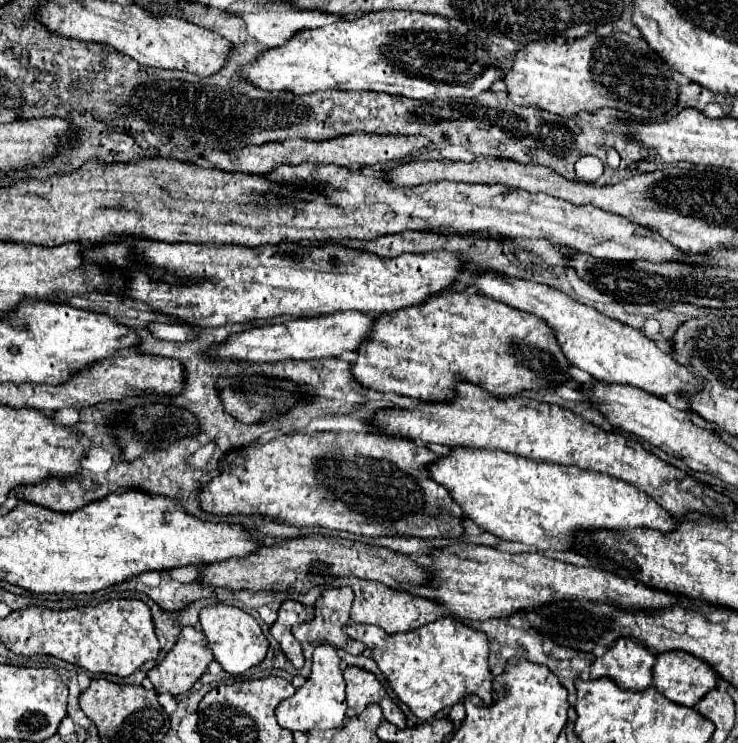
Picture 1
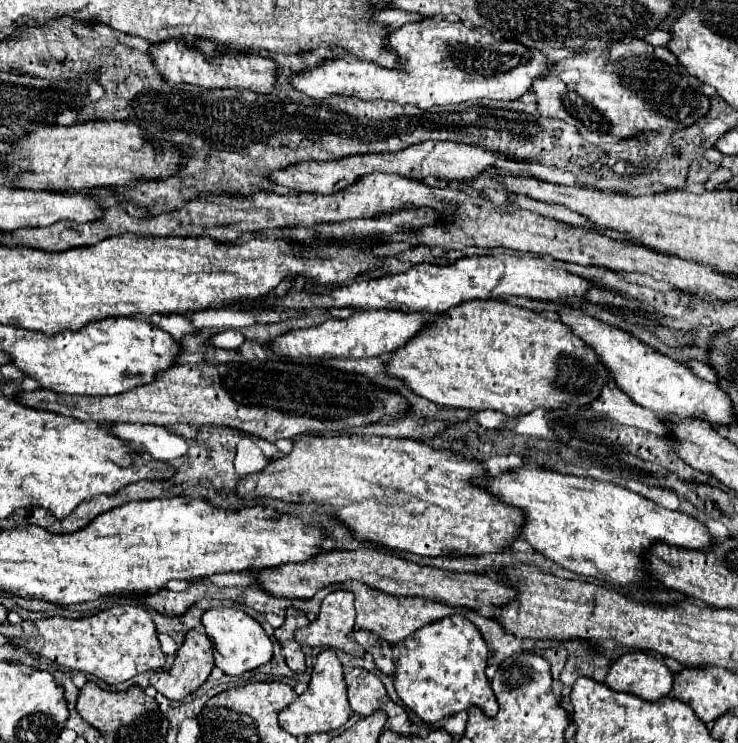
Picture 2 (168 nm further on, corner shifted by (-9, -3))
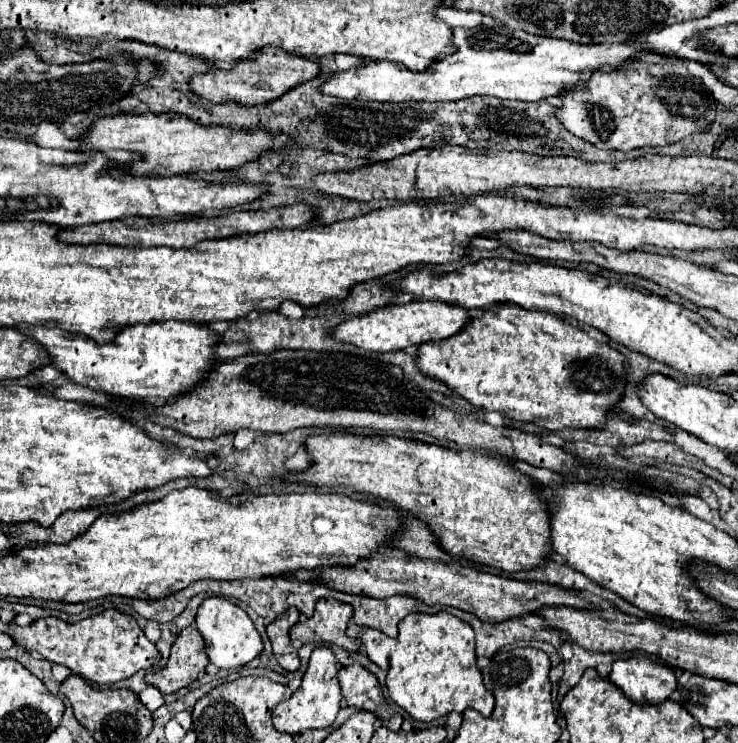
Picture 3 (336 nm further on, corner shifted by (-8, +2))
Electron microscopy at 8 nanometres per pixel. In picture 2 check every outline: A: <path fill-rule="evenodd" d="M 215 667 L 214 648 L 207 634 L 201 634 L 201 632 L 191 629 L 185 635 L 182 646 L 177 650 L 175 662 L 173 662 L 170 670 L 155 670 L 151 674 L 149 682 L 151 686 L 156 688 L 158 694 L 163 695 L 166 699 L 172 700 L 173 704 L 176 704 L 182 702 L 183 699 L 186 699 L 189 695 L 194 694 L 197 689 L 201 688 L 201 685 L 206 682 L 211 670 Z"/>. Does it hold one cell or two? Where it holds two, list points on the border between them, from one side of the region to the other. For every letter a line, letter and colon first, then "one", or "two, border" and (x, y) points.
A: one

